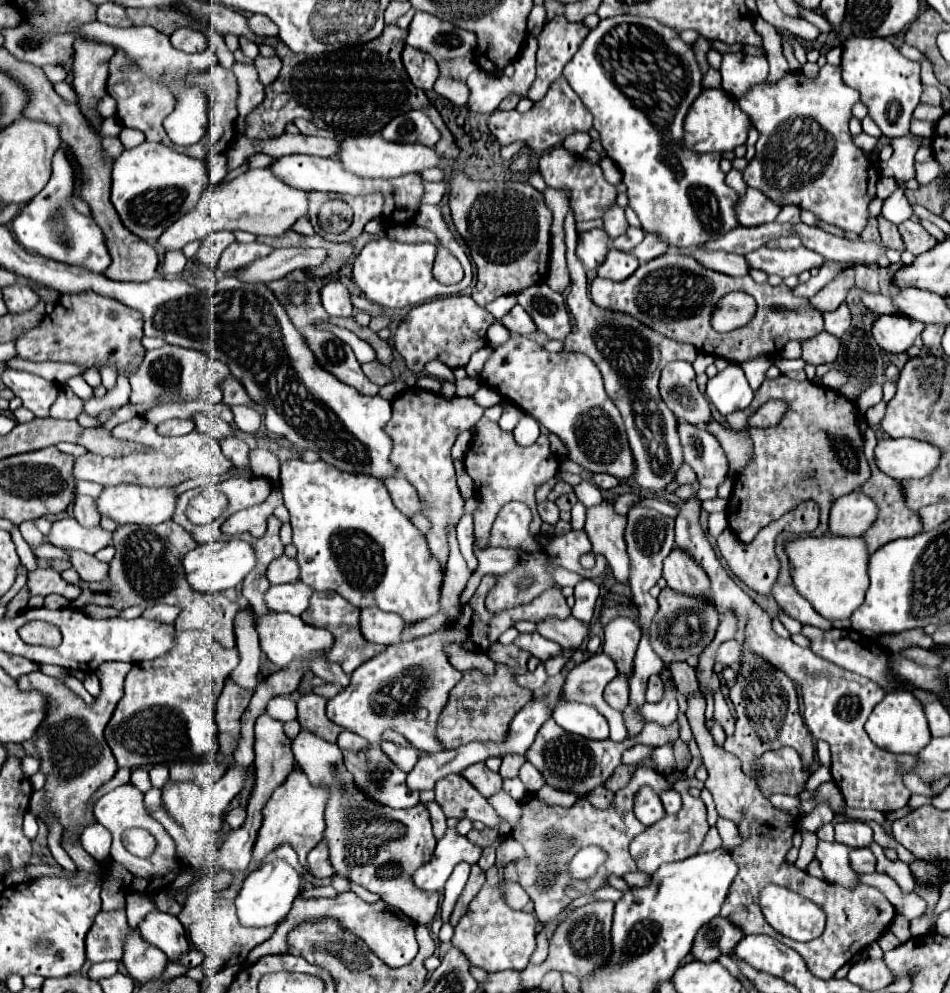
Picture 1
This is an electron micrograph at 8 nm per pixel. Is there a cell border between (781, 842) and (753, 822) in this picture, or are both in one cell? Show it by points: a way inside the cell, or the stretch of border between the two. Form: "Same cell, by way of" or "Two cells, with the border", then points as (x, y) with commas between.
Same cell, by way of (768, 833)

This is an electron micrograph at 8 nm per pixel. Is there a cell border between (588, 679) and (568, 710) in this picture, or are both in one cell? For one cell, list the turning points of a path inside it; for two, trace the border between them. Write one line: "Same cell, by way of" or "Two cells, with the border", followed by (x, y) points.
Two cells, with the border (559, 701), (575, 701), (594, 707), (609, 723), (609, 738)

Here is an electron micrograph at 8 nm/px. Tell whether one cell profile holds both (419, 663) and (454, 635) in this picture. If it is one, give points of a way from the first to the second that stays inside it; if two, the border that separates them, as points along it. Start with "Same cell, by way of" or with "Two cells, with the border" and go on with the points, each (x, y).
Same cell, by way of (430, 650)

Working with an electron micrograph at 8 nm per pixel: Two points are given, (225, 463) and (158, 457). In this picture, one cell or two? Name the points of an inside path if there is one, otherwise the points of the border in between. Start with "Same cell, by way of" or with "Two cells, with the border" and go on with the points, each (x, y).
Same cell, by way of (191, 459)

